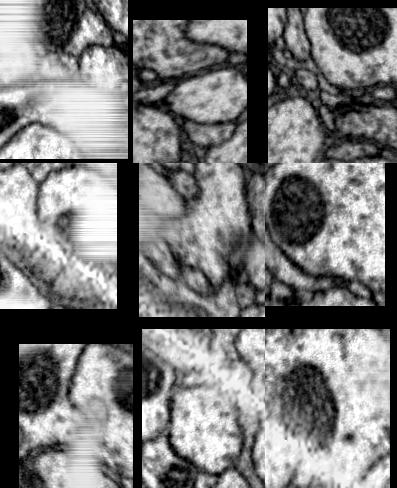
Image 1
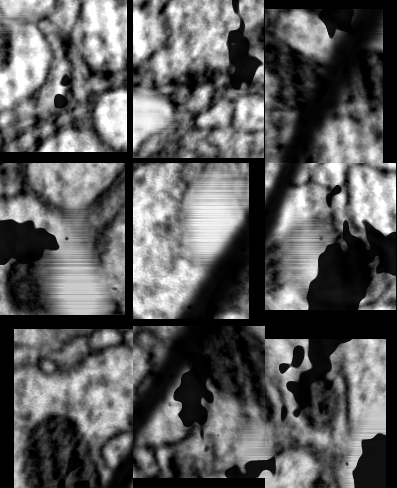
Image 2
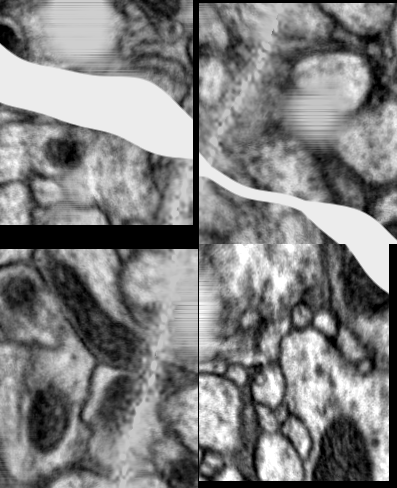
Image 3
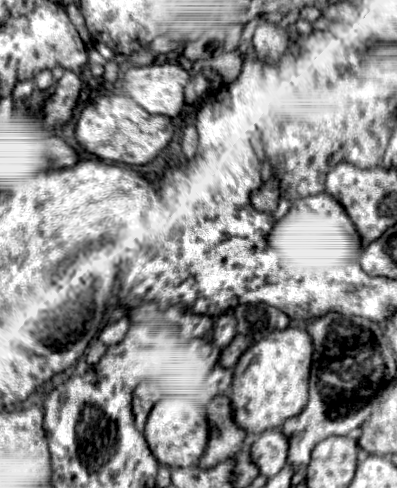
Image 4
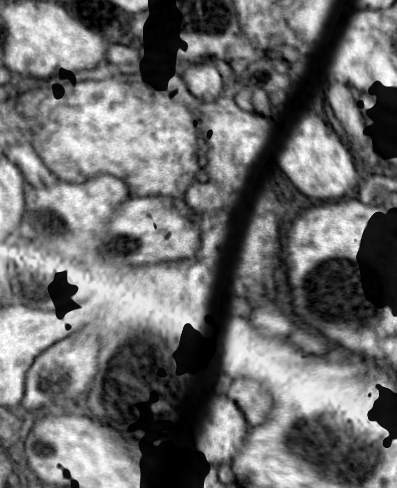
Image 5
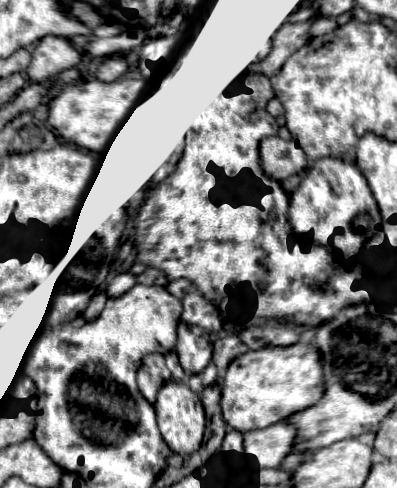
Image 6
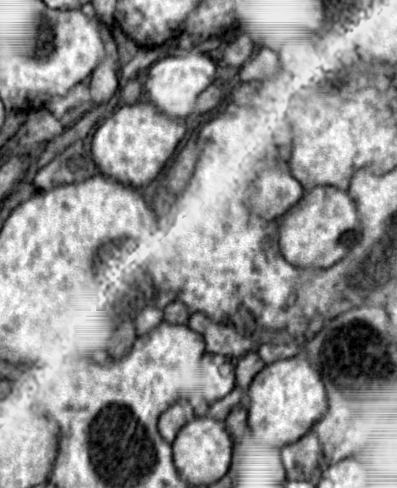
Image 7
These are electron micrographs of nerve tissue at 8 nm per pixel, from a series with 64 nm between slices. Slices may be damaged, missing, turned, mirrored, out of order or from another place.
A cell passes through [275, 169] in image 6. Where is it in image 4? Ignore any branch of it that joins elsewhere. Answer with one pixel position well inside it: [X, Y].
[263, 201]

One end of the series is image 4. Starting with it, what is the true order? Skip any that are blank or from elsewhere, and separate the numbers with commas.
4, 5, 6, 7, 2, 3, 1

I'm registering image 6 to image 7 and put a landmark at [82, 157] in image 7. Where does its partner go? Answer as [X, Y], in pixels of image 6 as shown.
[37, 128]

